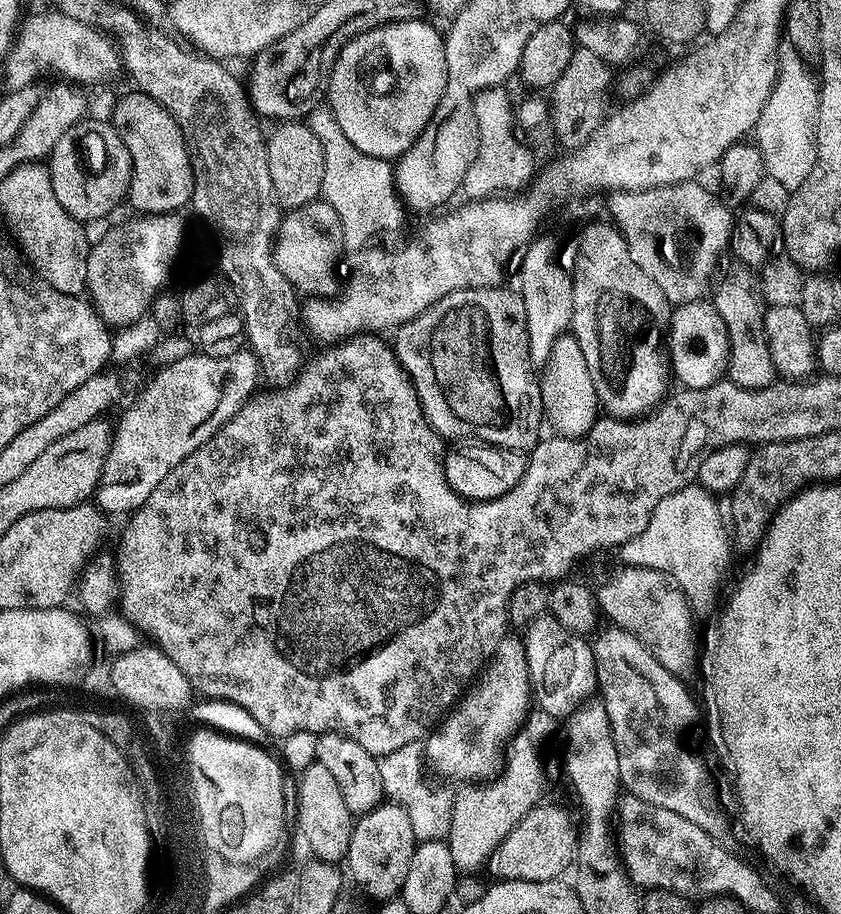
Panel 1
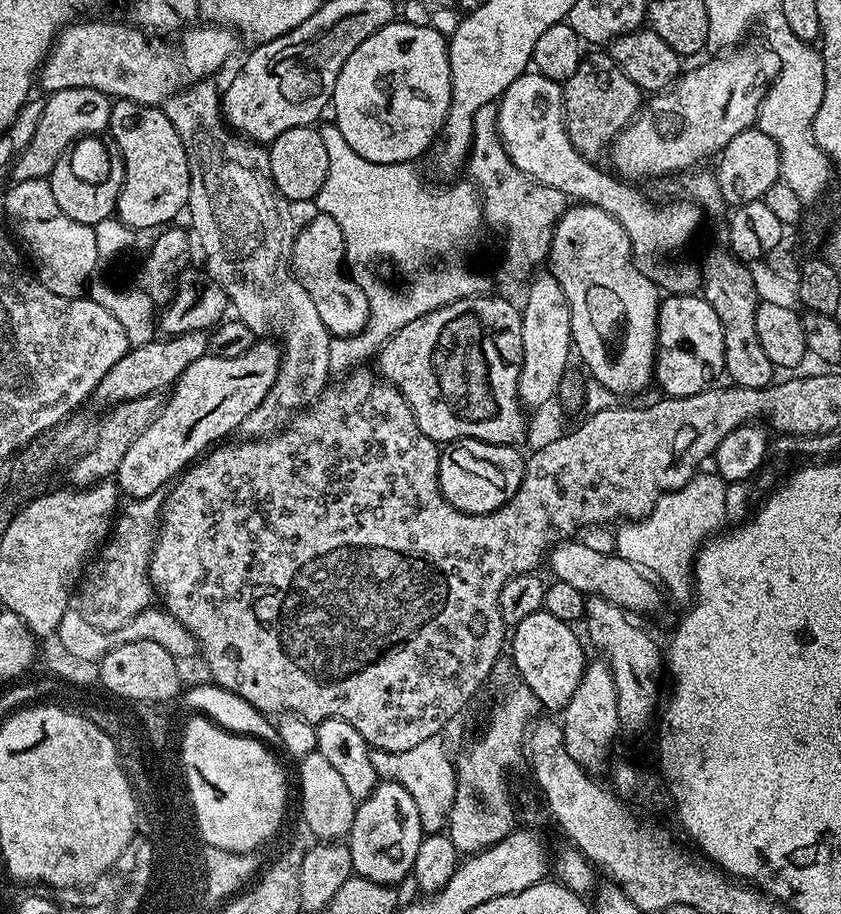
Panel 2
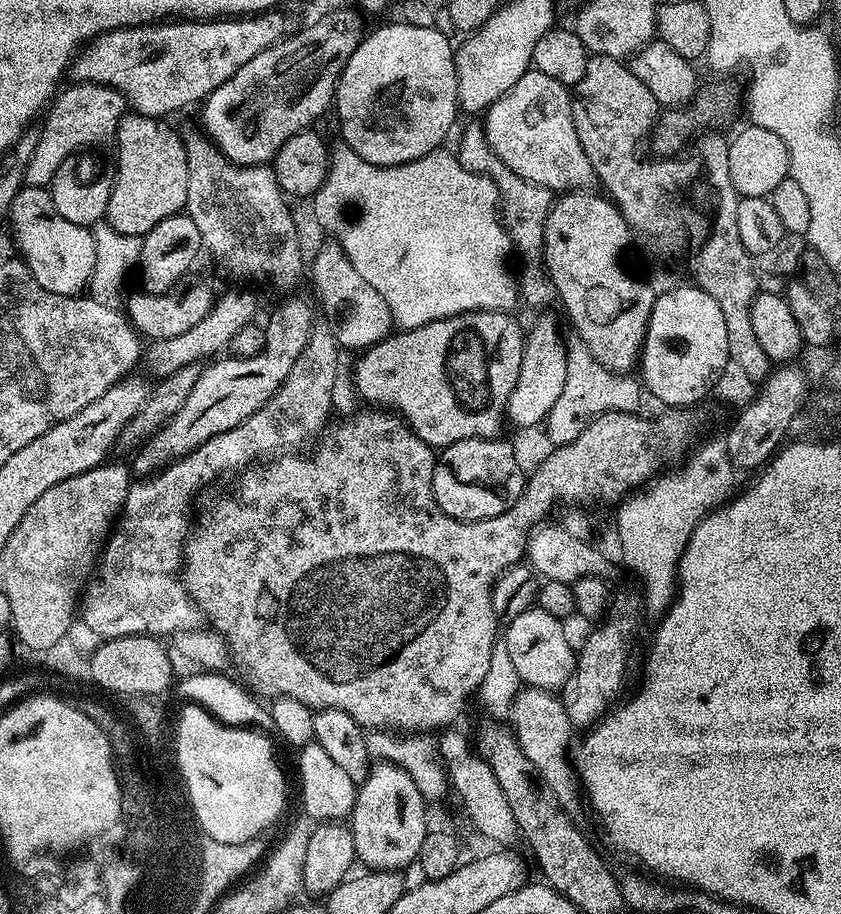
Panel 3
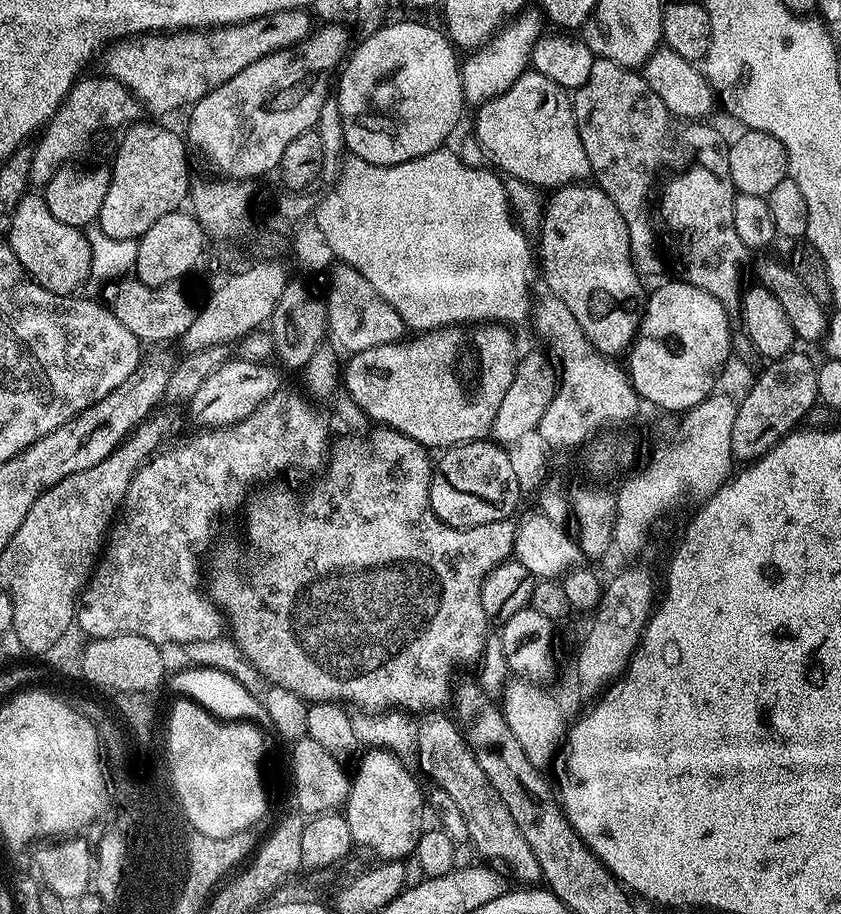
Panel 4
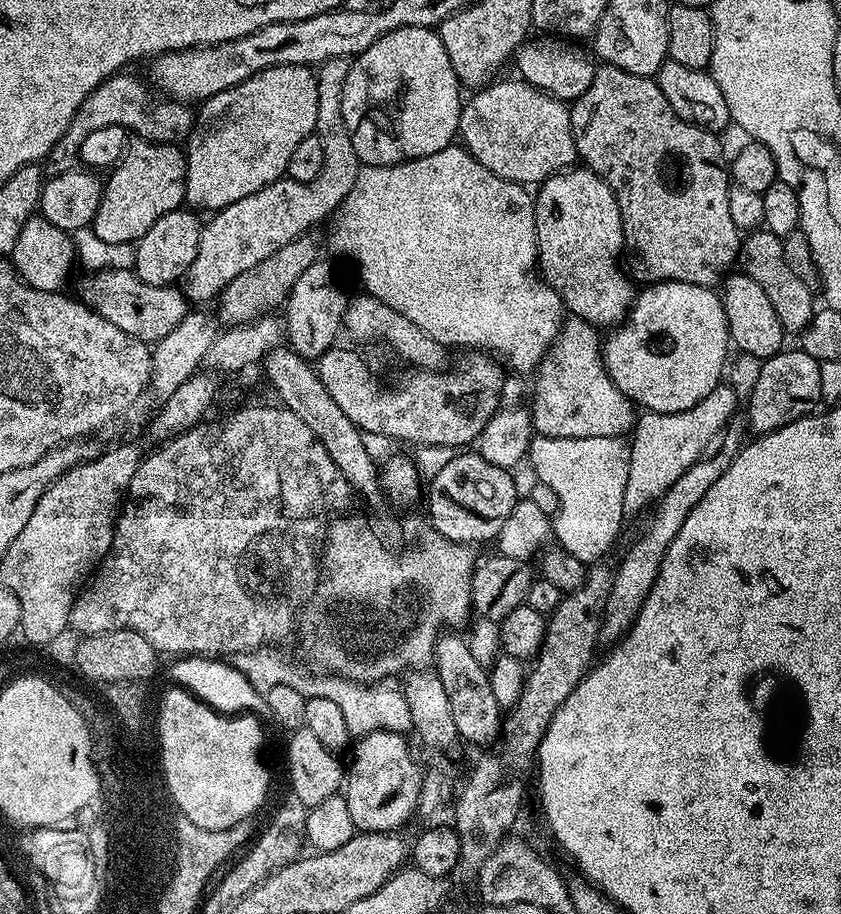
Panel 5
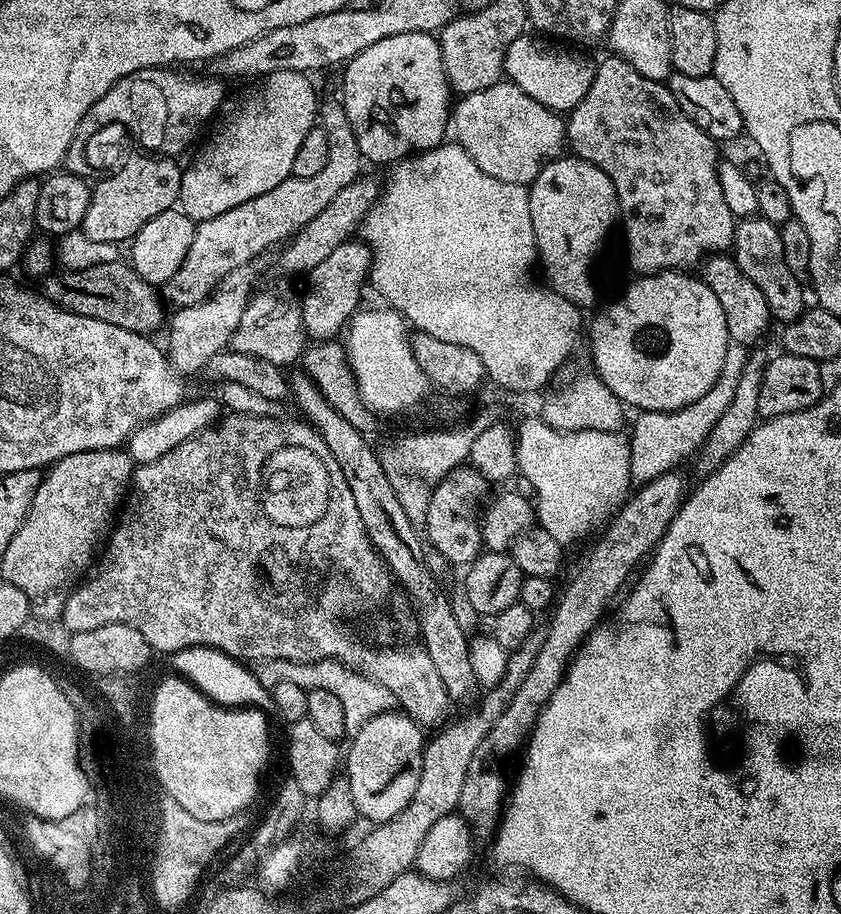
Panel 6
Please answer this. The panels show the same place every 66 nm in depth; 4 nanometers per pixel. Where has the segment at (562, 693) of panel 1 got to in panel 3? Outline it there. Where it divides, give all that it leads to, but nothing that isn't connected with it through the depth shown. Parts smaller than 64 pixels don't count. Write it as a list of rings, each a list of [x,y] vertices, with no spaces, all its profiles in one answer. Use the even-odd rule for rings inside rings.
[[[539,606],[527,608],[518,618],[507,621],[502,632],[502,642],[506,650],[510,650],[510,658],[514,661],[514,670],[520,675],[527,687],[540,688],[543,692],[553,694],[567,689],[572,671],[576,669],[576,652],[574,644],[568,641],[564,633],[565,621],[554,618],[554,614],[546,614]]]

